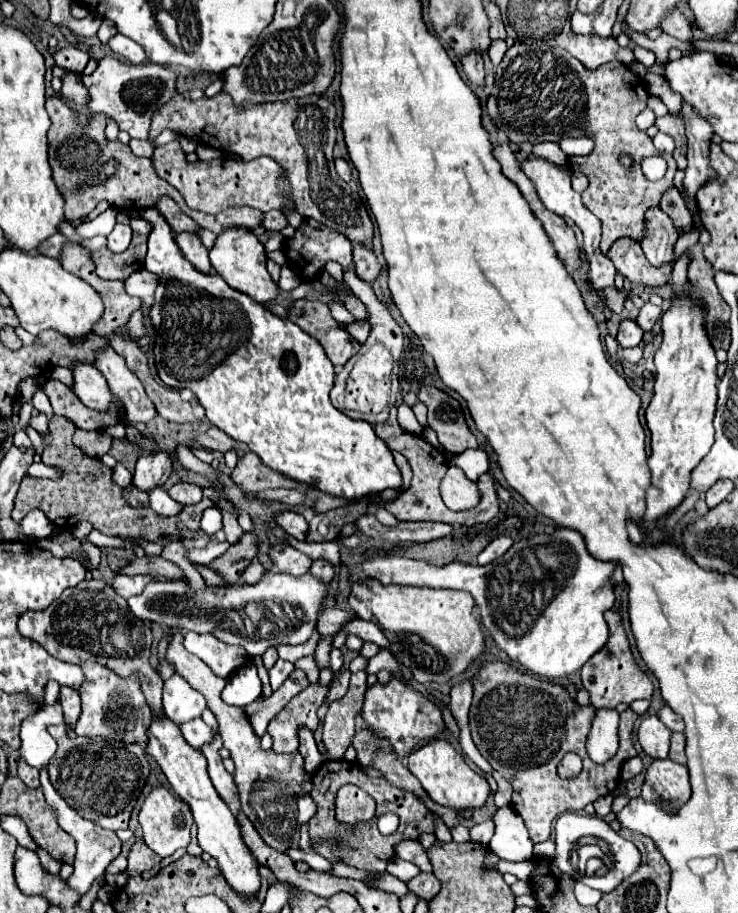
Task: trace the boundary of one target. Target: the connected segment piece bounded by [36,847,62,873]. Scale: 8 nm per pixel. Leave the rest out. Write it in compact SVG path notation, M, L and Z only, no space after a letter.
M38 847L38 849L36 849L36 855L40 857L40 863L42 863L42 867L44 867L48 873L58 873L58 871L60 871L62 863L56 861L56 859L52 859L44 849Z

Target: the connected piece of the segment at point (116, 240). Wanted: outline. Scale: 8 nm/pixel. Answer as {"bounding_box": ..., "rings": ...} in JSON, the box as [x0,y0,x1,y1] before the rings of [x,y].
{"bounding_box":[106,223,132,253],"rings":[[[116,223],[116,227],[112,229],[112,233],[106,237],[106,239],[108,239],[108,249],[114,251],[114,253],[122,253],[124,249],[128,249],[128,245],[130,245],[130,237],[132,237],[132,229],[130,229],[130,225]]]}

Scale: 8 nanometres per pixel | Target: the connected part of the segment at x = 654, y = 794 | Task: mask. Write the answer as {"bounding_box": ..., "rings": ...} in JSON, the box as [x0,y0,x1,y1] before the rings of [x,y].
{"bounding_box":[642,759,690,803],"rings":[[[654,759],[646,771],[642,785],[642,797],[646,801],[676,801],[684,803],[690,797],[688,767],[674,763],[672,759]]]}

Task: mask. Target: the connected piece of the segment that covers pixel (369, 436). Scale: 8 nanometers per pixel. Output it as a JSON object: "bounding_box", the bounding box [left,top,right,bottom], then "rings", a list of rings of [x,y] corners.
{"bounding_box":[142,207,402,499],"rings":[[[156,207],[142,211],[142,217],[154,225],[148,237],[144,267],[160,277],[162,287],[150,307],[152,327],[156,335],[160,335],[154,341],[158,377],[168,387],[190,389],[206,409],[206,417],[212,425],[244,443],[250,451],[260,455],[264,465],[286,477],[314,483],[320,491],[346,499],[358,499],[372,491],[400,487],[402,477],[392,451],[374,433],[372,425],[346,417],[330,403],[328,391],[334,385],[334,367],[324,353],[324,347],[290,319],[276,317],[266,305],[232,289],[220,275],[200,273],[180,253],[174,241],[174,231],[160,217]]]}

